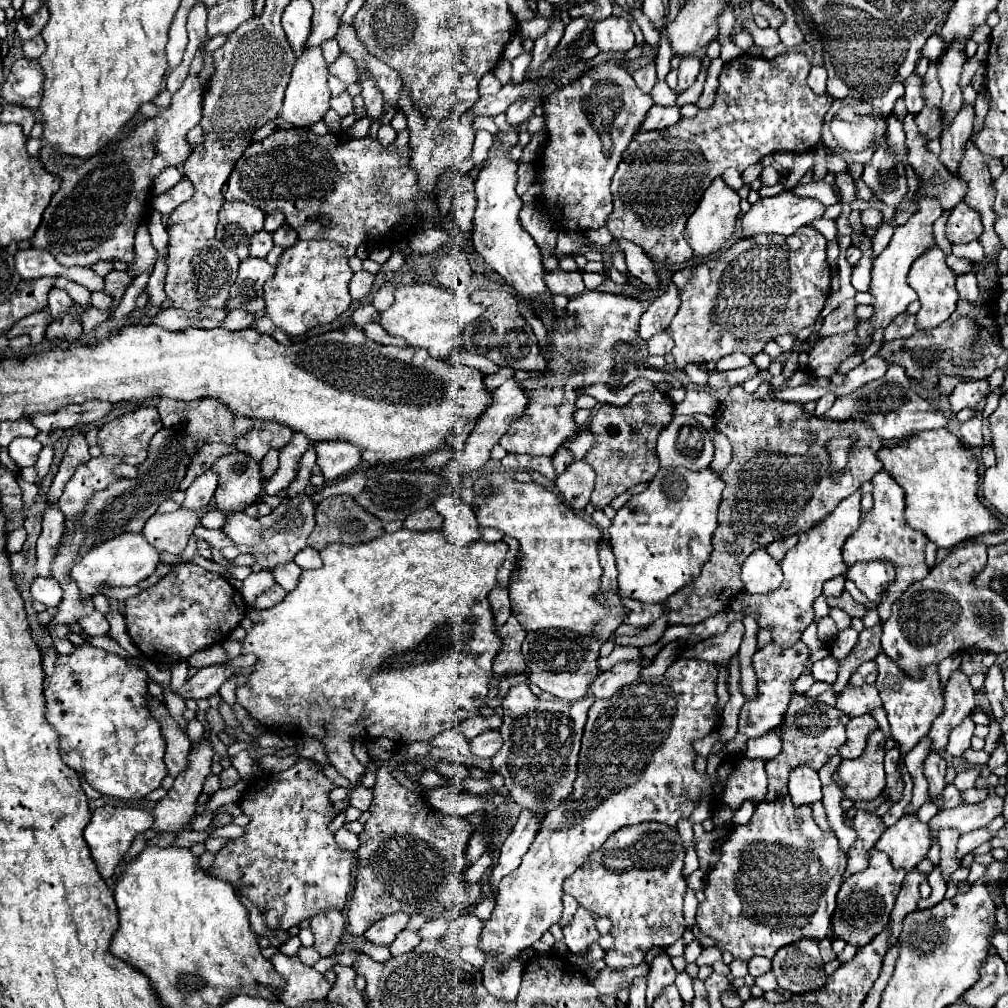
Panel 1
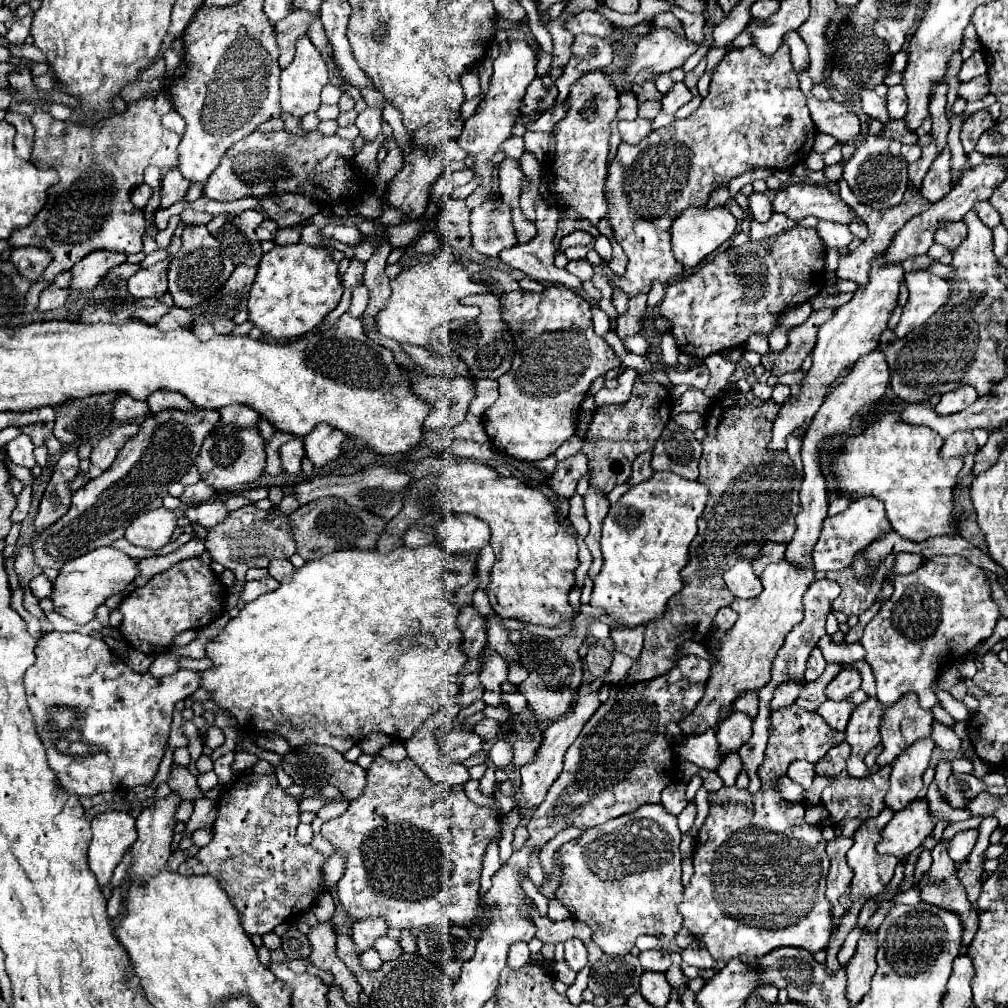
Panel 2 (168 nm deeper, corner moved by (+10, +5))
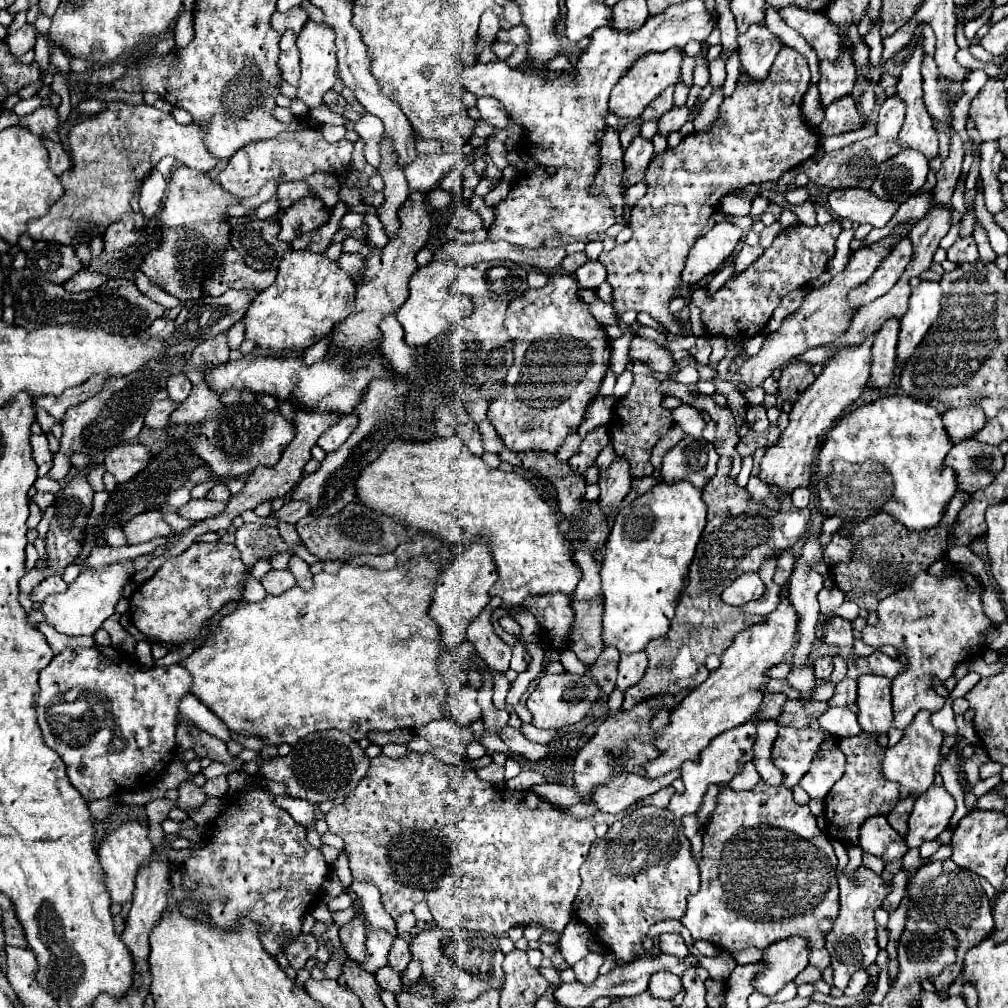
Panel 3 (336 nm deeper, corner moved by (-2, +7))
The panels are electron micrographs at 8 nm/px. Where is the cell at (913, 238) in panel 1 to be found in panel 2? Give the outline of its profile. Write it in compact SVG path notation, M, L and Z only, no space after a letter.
M876 256L868 284L860 292L856 292L848 304L836 308L834 316L826 324L820 326L818 336L816 336L816 346L812 350L814 364L800 384L800 394L796 398L792 398L792 396L786 398L786 402L782 404L778 418L774 420L772 440L768 444L770 452L784 452L786 450L786 438L792 434L804 436L810 422L812 422L812 416L826 400L830 386L836 382L836 378L844 370L852 370L852 366L856 364L856 360L860 356L866 356L878 348L880 334L886 330L886 322L890 318L890 312L896 306L898 288L902 284L902 280L904 280L902 264L884 264L884 256Z

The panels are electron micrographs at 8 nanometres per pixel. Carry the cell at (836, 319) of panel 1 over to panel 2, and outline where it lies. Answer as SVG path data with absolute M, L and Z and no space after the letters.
M830 308L814 310L812 316L802 324L796 326L788 332L788 346L782 352L776 352L774 364L772 364L772 374L782 376L786 372L796 372L800 370L804 358L812 352L812 344L816 342L816 332L820 324L832 318Z

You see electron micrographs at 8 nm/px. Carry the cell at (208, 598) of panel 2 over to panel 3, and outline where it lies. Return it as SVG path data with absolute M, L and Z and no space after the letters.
M222 542L192 544L184 554L164 562L150 580L136 588L130 598L130 620L156 644L176 646L194 640L226 602L242 598L244 572L246 568L236 546Z

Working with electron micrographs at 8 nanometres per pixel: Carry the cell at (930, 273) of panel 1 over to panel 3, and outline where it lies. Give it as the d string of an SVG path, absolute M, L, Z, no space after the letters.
M922 280L916 288L912 288L910 308L900 320L900 338L896 350L900 364L904 364L914 354L914 348L922 342L928 328L936 322L940 314L940 300L942 288L938 282Z

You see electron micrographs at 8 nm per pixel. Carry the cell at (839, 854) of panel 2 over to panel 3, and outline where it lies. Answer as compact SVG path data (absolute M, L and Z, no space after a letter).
M864 864L858 866L854 872L846 874L840 872L838 876L840 886L840 916L834 920L832 932L826 936L826 950L832 958L832 970L834 970L834 986L844 990L848 986L850 976L860 970L874 964L878 956L878 940L876 940L876 922L874 922L874 910L882 904L884 896L888 894L884 880L866 868Z

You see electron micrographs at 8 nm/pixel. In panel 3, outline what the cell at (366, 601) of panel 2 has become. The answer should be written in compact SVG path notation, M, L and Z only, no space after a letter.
M414 556L406 564L396 566L392 570L376 570L372 566L356 566L356 564L342 564L338 574L328 574L320 572L314 576L314 586L312 590L302 590L300 586L290 588L288 592L280 596L266 596L262 602L256 604L240 604L230 616L224 616L218 624L218 630L190 654L182 664L190 670L194 676L192 682L192 694L208 706L226 726L230 732L238 732L242 736L258 736L266 744L278 746L282 742L286 744L296 744L300 738L304 738L310 732L318 730L340 730L352 736L354 742L360 742L362 738L368 736L368 732L392 732L392 730L402 730L402 728L420 728L432 720L444 718L444 698L448 692L444 690L444 682L440 678L440 672L436 670L438 658L442 654L442 640L440 640L440 626L430 620L430 590L434 580L438 578L438 568L440 562L432 562L428 556Z

